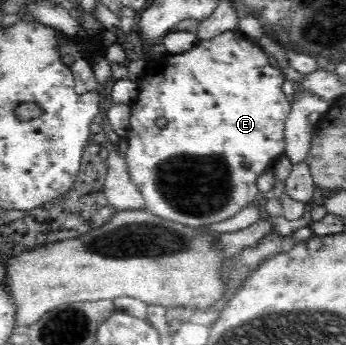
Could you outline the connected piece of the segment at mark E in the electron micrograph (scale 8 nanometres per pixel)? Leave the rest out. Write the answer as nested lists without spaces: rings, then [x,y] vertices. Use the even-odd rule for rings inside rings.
[[[225,31],[210,40],[199,40],[196,46],[181,53],[160,53],[153,61],[147,62],[145,72],[139,77],[134,87],[138,91],[137,98],[130,104],[131,120],[127,136],[128,148],[124,154],[131,181],[139,187],[143,195],[144,208],[149,212],[186,227],[200,228],[208,224],[223,222],[235,216],[242,208],[257,200],[260,190],[257,187],[259,176],[273,169],[276,161],[284,154],[285,121],[292,106],[281,91],[286,76],[279,67],[273,68],[269,56],[255,41],[244,38],[236,31]],[[164,119],[166,125],[159,127],[157,120]]]

